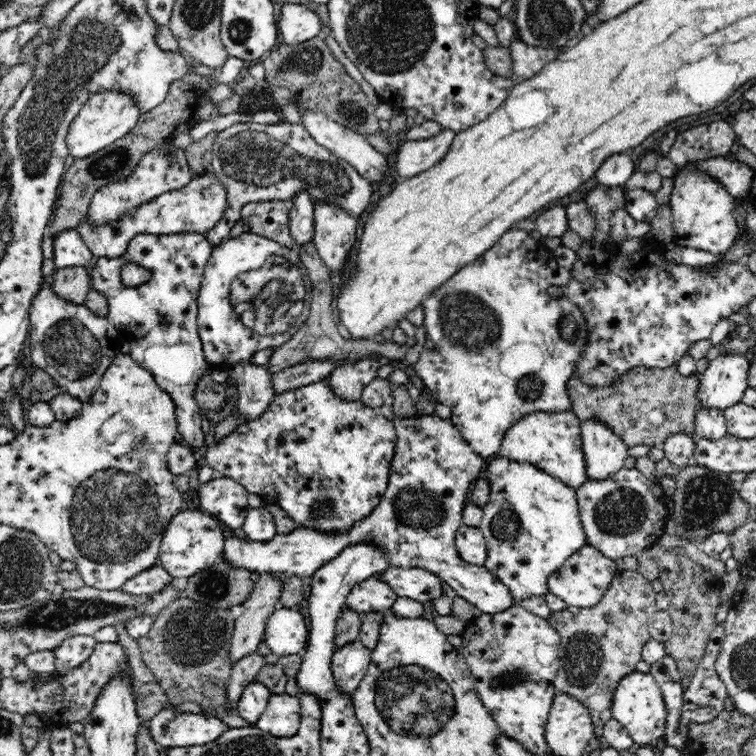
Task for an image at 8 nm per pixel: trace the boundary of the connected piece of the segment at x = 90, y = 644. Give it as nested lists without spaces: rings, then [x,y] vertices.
[[[78,635],[67,638],[55,648],[55,672],[68,672],[80,666],[94,652],[96,639],[94,635]]]

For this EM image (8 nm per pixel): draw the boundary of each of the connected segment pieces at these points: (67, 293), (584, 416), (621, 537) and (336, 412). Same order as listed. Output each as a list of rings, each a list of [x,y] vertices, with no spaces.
[[[86,267],[58,269],[50,279],[51,289],[64,300],[82,305],[91,289],[91,273]]]
[[[676,364],[666,368],[648,368],[638,366],[629,370],[618,380],[618,384],[610,386],[590,386],[584,384],[578,377],[572,376],[566,383],[567,393],[571,400],[571,410],[581,420],[598,419],[604,421],[616,435],[621,436],[622,440],[629,447],[646,444],[663,443],[671,434],[684,432],[694,436],[694,442],[697,443],[695,432],[695,416],[700,406],[698,399],[698,380],[700,375],[682,376],[677,369]]]
[[[622,468],[606,480],[587,480],[575,492],[587,545],[612,560],[657,546],[665,534],[671,506],[657,478],[647,478],[637,468]]]
[[[330,376],[324,380],[318,380],[314,384],[306,384],[302,388],[294,388],[282,394],[275,394],[270,406],[256,419],[247,421],[243,425],[236,427],[228,436],[222,437],[217,443],[210,443],[204,449],[206,465],[216,470],[223,477],[233,479],[238,482],[248,493],[258,495],[261,500],[268,505],[278,505],[288,517],[292,518],[299,528],[314,529],[326,535],[333,533],[346,533],[358,520],[368,517],[374,508],[382,501],[383,494],[386,493],[391,460],[394,458],[394,448],[397,443],[397,436],[393,419],[388,419],[380,413],[380,407],[370,408],[360,399],[357,401],[347,401],[340,396],[336,396],[329,385]]]

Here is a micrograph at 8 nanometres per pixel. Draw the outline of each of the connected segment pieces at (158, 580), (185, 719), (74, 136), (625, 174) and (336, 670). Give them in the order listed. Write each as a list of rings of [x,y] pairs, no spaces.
[[[154,565],[145,571],[139,572],[121,586],[121,590],[133,596],[151,596],[154,592],[160,592],[162,588],[170,586],[174,577],[164,569],[162,565]]]
[[[172,703],[165,705],[149,722],[147,722],[154,743],[160,748],[202,746],[214,742],[228,726],[218,717],[193,712],[176,712]]]
[[[108,90],[108,92],[90,95],[86,104],[82,105],[78,116],[70,124],[65,138],[70,156],[75,159],[86,158],[110,146],[115,140],[121,139],[132,131],[132,128],[138,124],[141,114],[141,108],[138,108],[129,94]]]
[[[624,152],[616,156],[609,156],[608,160],[596,170],[595,175],[600,185],[622,187],[636,170],[636,164],[630,157],[630,153]]]
[[[359,638],[335,650],[331,669],[340,692],[351,695],[358,688],[370,664],[370,653]]]

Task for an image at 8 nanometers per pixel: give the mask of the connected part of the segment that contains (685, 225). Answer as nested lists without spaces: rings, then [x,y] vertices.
[[[698,169],[677,172],[673,181],[668,205],[673,214],[674,243],[710,253],[724,254],[730,250],[739,234],[738,224],[732,213],[739,200],[734,198],[722,183],[718,183],[718,179]]]

